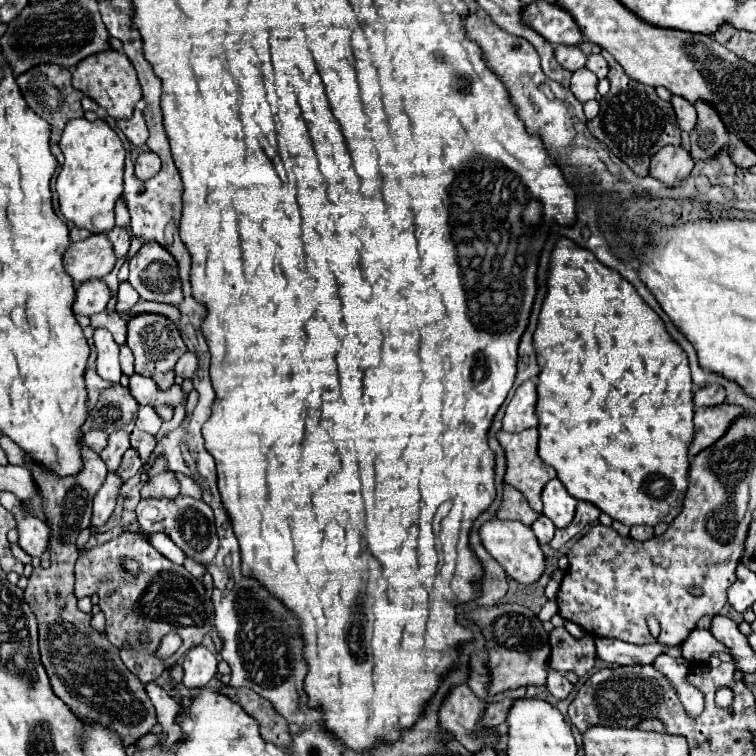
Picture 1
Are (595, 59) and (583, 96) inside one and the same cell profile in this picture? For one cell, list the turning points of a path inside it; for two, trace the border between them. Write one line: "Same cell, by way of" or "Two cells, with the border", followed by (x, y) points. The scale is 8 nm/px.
Two cells, with the border (585, 67), (588, 68), (588, 70), (591, 70), (599, 79)

